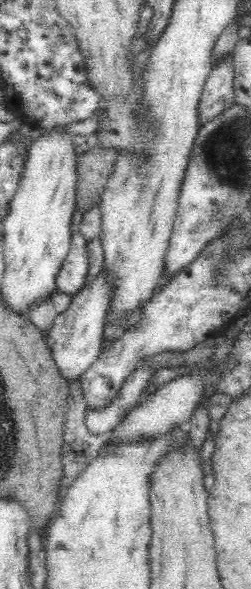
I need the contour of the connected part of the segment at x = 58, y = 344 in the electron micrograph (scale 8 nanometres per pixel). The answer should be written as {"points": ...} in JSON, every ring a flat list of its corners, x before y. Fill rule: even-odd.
{"points":[[104,266,89,284,72,296,68,310,58,314,55,318,55,322,48,332,46,343,65,379,80,377,100,355,104,324,110,313,109,307,114,301,112,296,117,281,116,274]]}

